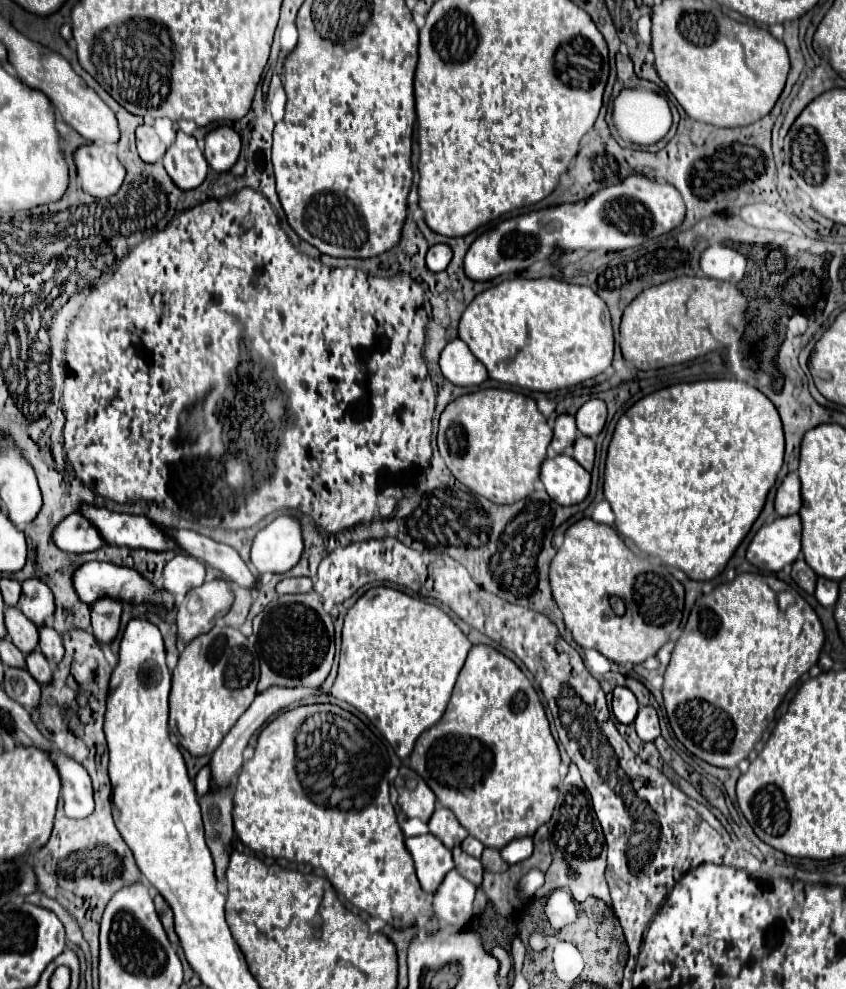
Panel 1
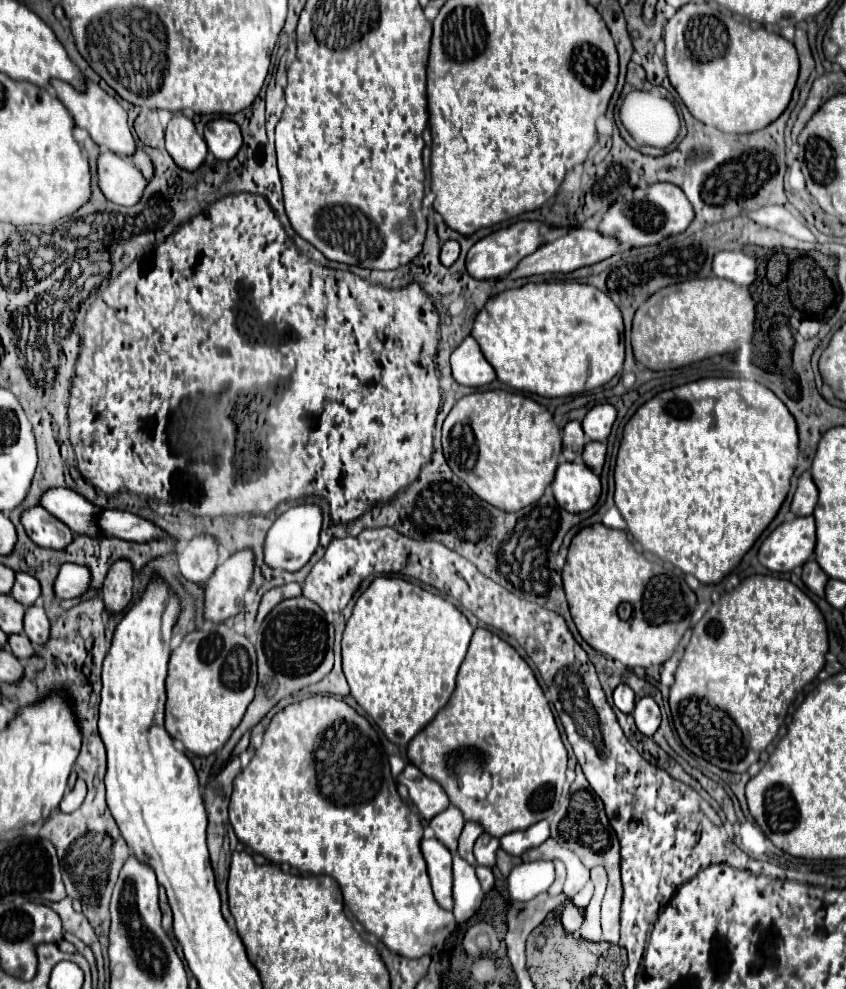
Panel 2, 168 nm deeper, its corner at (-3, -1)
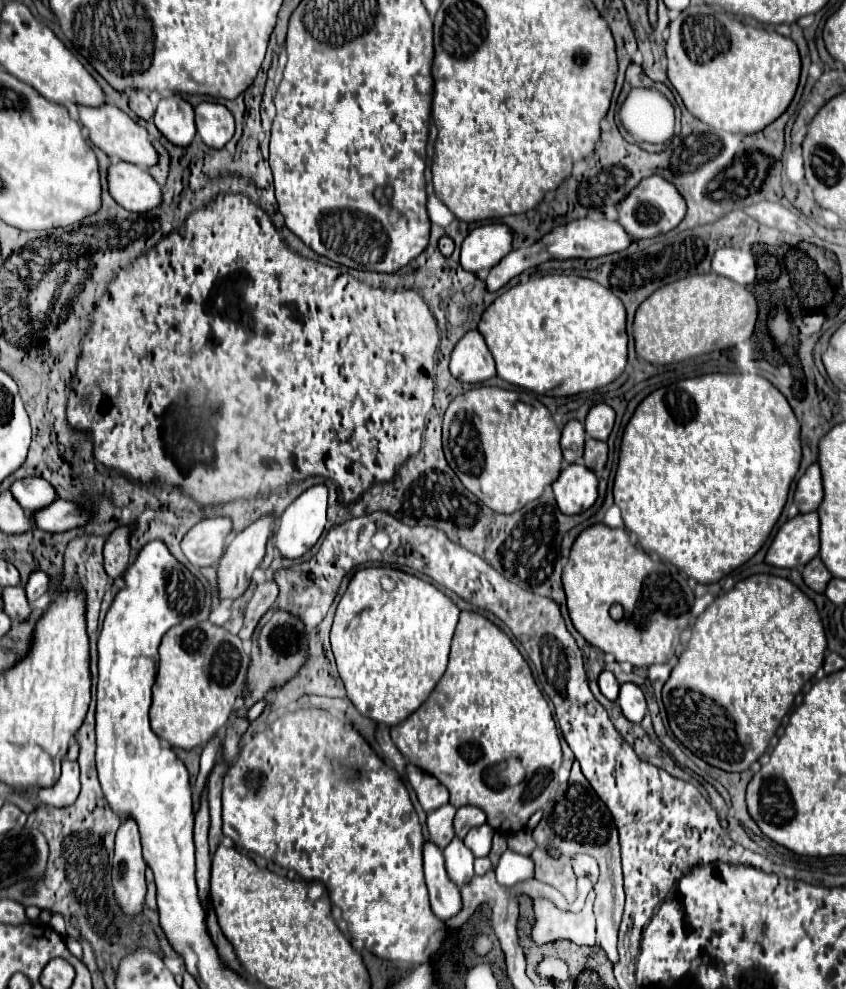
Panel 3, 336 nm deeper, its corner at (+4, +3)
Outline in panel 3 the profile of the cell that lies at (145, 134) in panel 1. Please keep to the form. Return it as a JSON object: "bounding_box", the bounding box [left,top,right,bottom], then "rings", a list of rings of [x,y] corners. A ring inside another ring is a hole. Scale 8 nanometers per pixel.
{"bounding_box":[129,90,155,122],"rings":[[[133,90],[129,94],[129,108],[137,114],[137,118],[143,118],[145,122],[149,122],[153,118],[153,112],[155,112],[149,96],[145,92],[139,92],[139,90]]]}

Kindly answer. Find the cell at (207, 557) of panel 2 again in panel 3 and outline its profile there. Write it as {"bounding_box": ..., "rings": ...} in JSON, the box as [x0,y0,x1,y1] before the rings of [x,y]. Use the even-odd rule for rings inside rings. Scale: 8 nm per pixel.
{"bounding_box":[181,518,229,568],"rings":[[[205,518],[185,534],[185,538],[181,540],[181,550],[185,558],[197,568],[215,566],[223,556],[229,534],[229,518]]]}

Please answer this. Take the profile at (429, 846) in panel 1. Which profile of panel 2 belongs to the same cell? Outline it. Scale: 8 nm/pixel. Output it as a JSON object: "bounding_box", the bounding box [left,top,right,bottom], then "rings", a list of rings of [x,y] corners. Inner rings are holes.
{"bounding_box":[422,838,452,910],"rings":[[[436,838],[422,840],[422,854],[428,864],[428,874],[432,880],[432,890],[436,902],[444,910],[452,910],[452,854],[444,844],[440,844]]]}

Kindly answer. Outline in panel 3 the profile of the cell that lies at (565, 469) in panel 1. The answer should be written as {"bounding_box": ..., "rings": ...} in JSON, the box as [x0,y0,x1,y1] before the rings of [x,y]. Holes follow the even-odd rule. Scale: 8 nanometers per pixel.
{"bounding_box":[553,464,597,514],"rings":[[[569,464],[553,482],[557,506],[565,514],[579,514],[597,500],[597,476],[581,464]]]}

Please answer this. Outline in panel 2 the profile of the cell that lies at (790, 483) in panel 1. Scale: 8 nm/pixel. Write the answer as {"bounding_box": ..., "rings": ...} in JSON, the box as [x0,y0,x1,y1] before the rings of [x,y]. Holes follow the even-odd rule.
{"bounding_box":[792,472,818,516],"rings":[[[804,472],[798,480],[798,488],[792,498],[792,512],[796,516],[808,516],[814,512],[816,502],[818,502],[818,488],[812,482],[812,474]]]}

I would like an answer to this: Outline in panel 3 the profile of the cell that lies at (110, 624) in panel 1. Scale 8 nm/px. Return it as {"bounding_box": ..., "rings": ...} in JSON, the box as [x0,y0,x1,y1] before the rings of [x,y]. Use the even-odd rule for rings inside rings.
{"bounding_box":[103,526,129,580],"rings":[[[121,526],[117,528],[105,542],[105,550],[103,550],[103,558],[105,558],[105,572],[111,580],[115,580],[117,576],[123,576],[127,566],[129,566],[129,528]]]}

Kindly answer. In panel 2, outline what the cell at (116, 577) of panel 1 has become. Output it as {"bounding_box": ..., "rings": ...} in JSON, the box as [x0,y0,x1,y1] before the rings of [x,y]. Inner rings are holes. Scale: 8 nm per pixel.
{"bounding_box":[54,564,90,600],"rings":[[[62,564],[54,580],[54,596],[58,600],[68,600],[82,596],[90,584],[90,570],[78,564]]]}

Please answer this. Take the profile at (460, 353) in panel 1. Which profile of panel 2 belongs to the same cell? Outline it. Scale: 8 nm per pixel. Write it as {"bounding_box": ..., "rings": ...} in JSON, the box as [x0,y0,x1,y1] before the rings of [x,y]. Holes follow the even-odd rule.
{"bounding_box":[450,336,496,386],"rings":[[[468,336],[450,356],[450,364],[452,364],[452,376],[458,384],[462,386],[486,386],[496,378],[494,368],[490,366],[490,362],[484,358],[478,342]]]}

